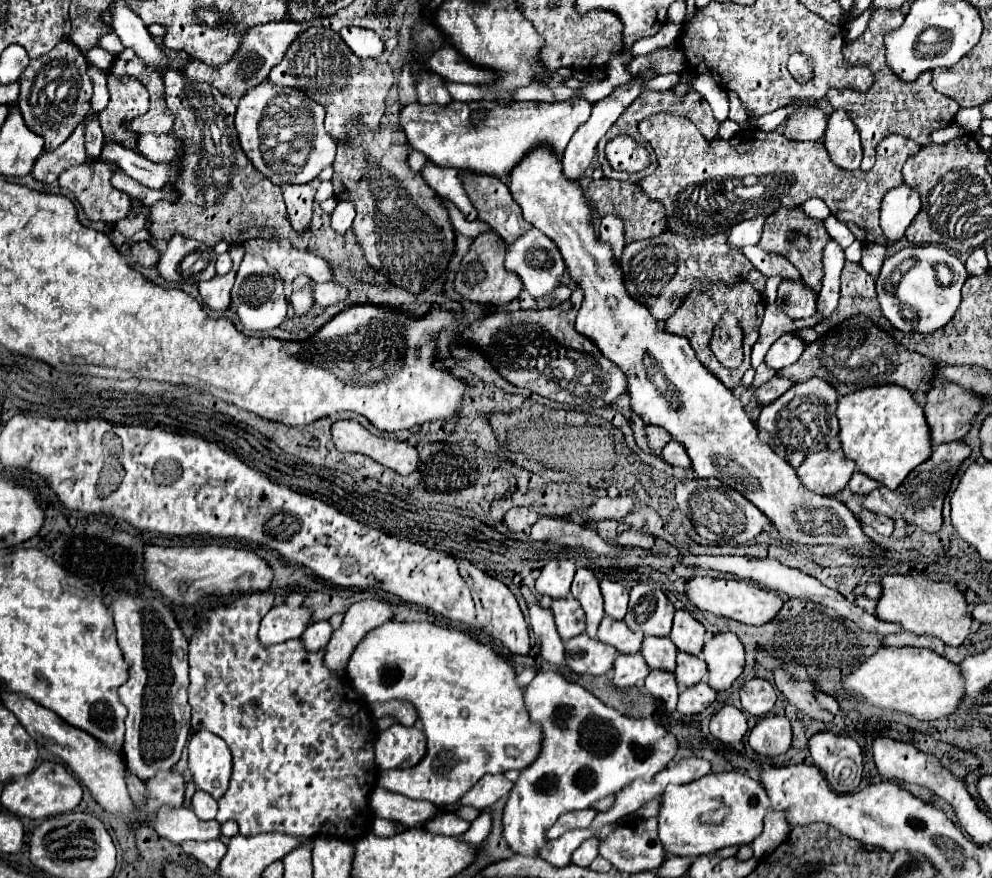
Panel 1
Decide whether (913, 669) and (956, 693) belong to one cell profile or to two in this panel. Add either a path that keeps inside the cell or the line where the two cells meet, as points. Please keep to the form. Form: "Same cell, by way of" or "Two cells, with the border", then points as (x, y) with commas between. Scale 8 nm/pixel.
Same cell, by way of (935, 684)

